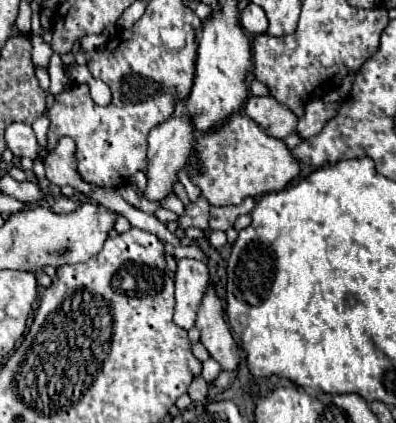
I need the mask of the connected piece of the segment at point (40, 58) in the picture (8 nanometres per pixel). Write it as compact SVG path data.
M31 34L31 40L33 40L33 62L35 62L35 66L37 68L47 68L49 58L53 54L51 44L47 44L41 34L39 36L37 34Z

